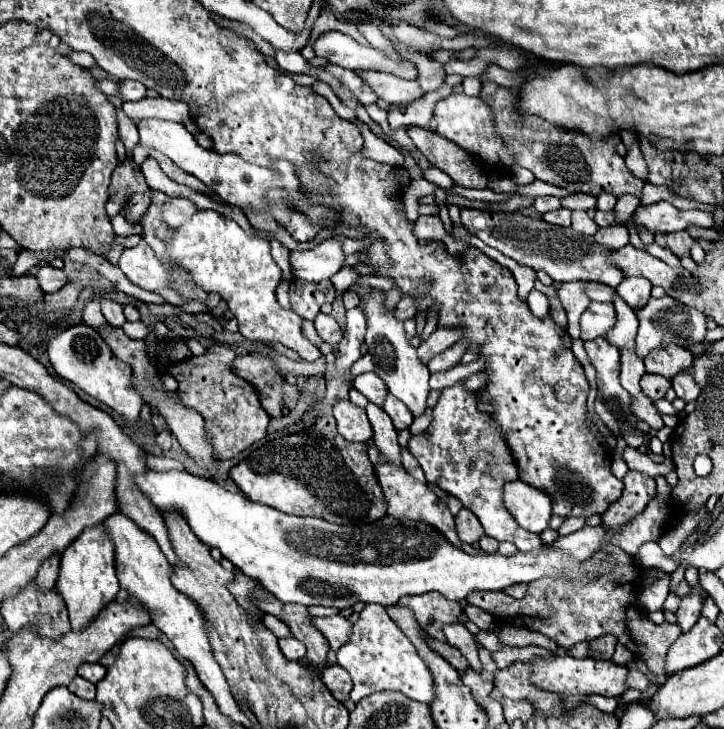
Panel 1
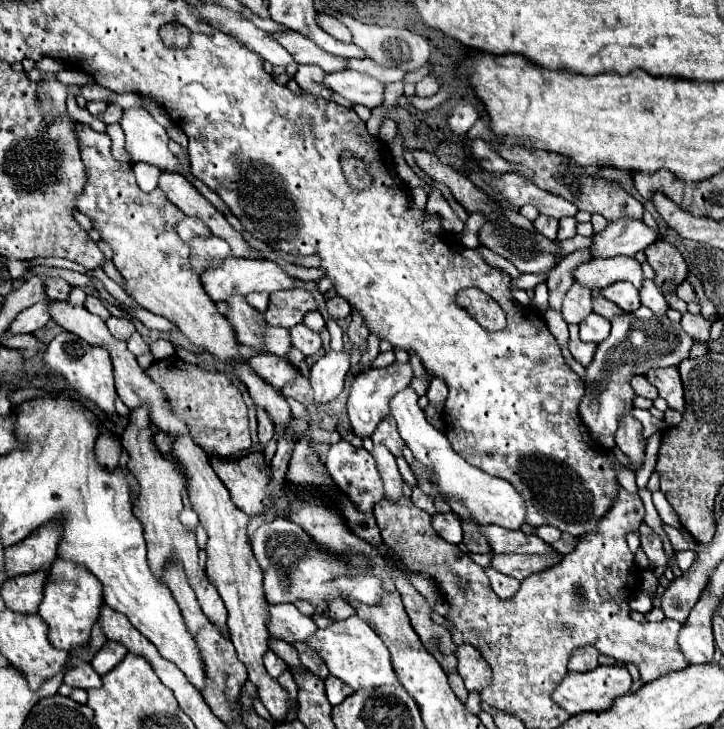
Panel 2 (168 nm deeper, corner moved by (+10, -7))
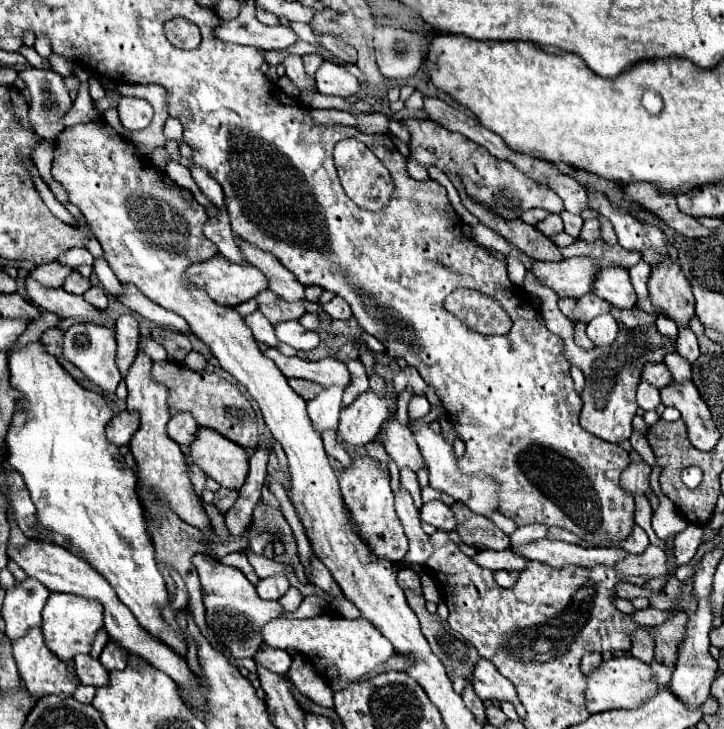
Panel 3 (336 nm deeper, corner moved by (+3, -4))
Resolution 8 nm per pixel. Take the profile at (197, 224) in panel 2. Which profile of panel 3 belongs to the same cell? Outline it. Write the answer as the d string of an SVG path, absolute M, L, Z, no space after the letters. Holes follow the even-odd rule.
M221 209L223 215L219 215L219 219L209 219L203 227L203 233L209 241L213 241L219 249L219 253L227 259L235 259L239 263L245 263L241 257L239 257L239 249L235 247L235 241L233 241L233 231L231 231L231 225L229 225L229 217L225 213L225 209Z

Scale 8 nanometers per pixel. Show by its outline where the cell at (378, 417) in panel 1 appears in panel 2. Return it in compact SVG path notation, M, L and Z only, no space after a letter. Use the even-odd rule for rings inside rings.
M380 444L374 446L374 460L378 464L378 472L384 480L384 492L390 502L398 502L402 498L402 478L396 466L396 458Z

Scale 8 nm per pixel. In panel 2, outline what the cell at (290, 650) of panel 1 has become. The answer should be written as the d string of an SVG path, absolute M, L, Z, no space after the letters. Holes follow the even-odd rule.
M268 650L268 652L264 654L264 666L266 666L268 674L270 674L270 676L274 676L274 678L278 678L278 676L286 670L284 660L282 660L282 658L278 658L272 650Z

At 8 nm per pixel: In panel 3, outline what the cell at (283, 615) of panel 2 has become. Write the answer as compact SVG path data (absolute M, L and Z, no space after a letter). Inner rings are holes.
M195 555L193 565L197 567L199 577L201 577L203 603L207 609L207 623L209 623L213 635L217 635L219 643L223 643L225 647L231 649L233 657L237 657L237 659L253 657L253 653L263 643L263 639L259 635L261 627L265 623L269 623L271 619L285 615L285 609L281 607L279 601L261 599L255 591L255 585L251 585L247 581L247 577L235 567L227 567L221 563L207 563L207 559L203 559L203 555Z

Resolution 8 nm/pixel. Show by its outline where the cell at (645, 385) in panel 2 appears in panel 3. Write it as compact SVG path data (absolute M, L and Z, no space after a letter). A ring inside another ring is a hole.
M649 363L647 367L643 367L641 377L651 385L655 385L657 389L663 389L671 381L671 373L665 367L665 363Z

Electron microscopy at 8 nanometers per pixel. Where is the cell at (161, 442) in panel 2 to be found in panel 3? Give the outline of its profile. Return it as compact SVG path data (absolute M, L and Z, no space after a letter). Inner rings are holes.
M181 413L181 415L173 415L167 423L167 435L179 443L179 445L191 445L195 441L195 433L197 433L197 423L191 415Z

